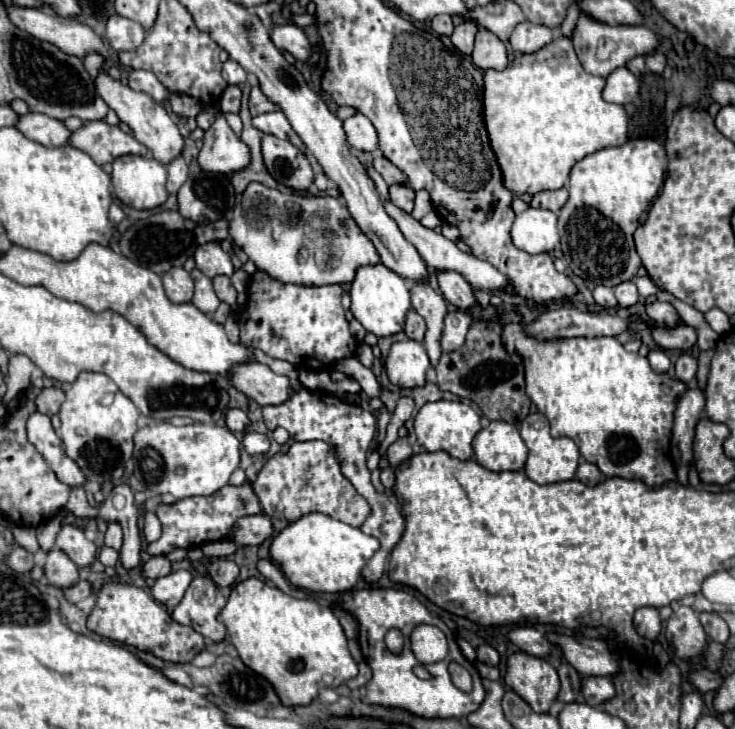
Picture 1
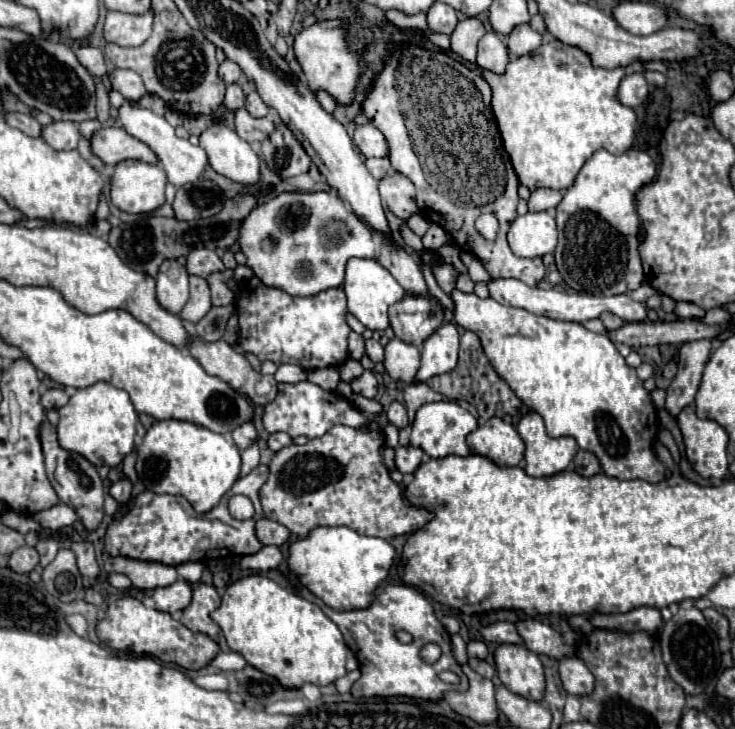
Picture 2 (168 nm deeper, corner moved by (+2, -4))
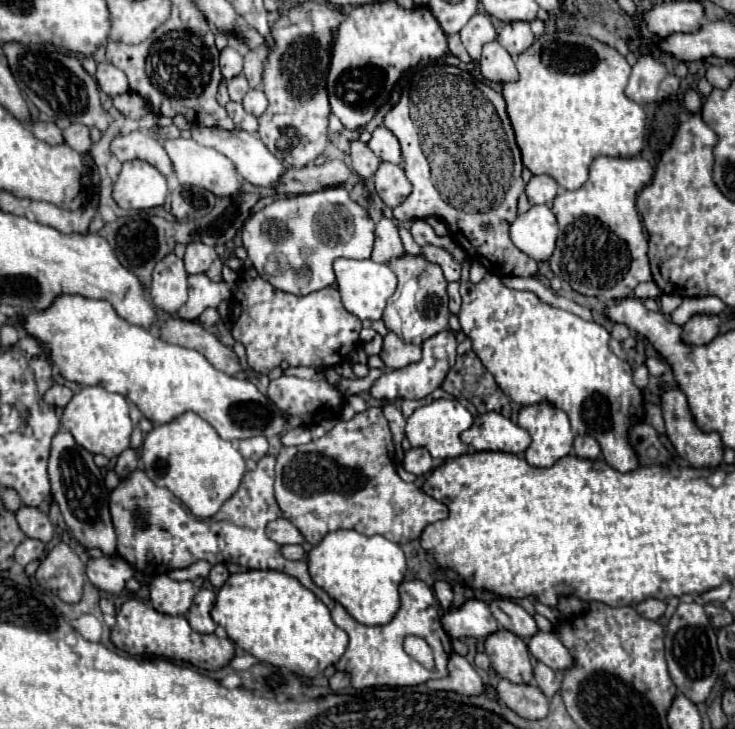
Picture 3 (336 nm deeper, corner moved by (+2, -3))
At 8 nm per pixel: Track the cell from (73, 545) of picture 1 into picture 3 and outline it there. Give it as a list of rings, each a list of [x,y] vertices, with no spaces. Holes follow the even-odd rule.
[[[89,558],[87,562],[87,578],[99,588],[109,594],[119,594],[125,588],[125,582],[133,578],[131,566],[123,562],[123,558]]]

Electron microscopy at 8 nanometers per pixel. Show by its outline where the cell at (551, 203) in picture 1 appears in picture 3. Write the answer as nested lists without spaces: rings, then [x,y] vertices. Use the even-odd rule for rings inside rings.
[[[533,176],[525,188],[529,196],[529,204],[551,204],[559,194],[559,186],[553,178],[547,176]]]

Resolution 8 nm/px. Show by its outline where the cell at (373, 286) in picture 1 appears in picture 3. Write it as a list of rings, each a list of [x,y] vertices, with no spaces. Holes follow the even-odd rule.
[[[339,258],[333,266],[337,276],[337,288],[341,292],[341,300],[347,312],[355,314],[359,320],[381,320],[387,298],[397,288],[397,278],[387,264],[377,264],[373,260],[349,260]]]

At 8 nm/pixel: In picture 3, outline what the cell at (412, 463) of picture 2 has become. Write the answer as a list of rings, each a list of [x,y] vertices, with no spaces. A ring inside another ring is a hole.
[[[411,448],[403,456],[403,468],[415,476],[421,476],[433,470],[433,458],[425,448]]]

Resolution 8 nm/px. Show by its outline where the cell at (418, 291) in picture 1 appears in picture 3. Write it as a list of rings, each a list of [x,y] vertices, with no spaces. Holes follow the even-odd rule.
[[[381,218],[375,228],[375,248],[371,254],[371,260],[389,264],[393,258],[403,258],[407,252],[403,248],[399,228],[393,220]]]

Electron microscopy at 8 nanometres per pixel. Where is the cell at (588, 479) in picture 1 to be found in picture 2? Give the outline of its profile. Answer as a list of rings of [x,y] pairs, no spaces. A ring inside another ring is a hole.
[[[583,449],[577,451],[577,455],[575,455],[575,459],[573,459],[573,469],[575,469],[577,473],[585,475],[585,477],[591,477],[591,475],[595,475],[595,473],[601,471],[599,459],[597,459],[593,453],[583,451]]]

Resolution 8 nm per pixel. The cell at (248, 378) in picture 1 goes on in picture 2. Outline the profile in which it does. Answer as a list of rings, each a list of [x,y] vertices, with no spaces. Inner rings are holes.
[[[191,341],[187,345],[189,353],[203,365],[203,369],[209,373],[209,375],[215,375],[219,379],[223,379],[225,383],[229,383],[235,391],[243,393],[245,397],[249,397],[255,405],[267,405],[269,401],[275,399],[277,395],[277,381],[273,379],[273,375],[261,375],[259,371],[255,371],[249,361],[239,355],[237,351],[233,351],[231,345],[227,345],[225,341],[213,341],[213,343],[203,343],[203,341]]]

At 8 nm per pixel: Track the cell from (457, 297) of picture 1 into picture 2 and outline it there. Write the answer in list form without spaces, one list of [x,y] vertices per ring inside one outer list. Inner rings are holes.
[[[455,289],[451,299],[455,301],[457,325],[479,335],[483,351],[489,357],[489,363],[495,367],[497,375],[529,409],[543,415],[547,433],[551,437],[571,435],[581,449],[597,455],[603,471],[609,477],[645,479],[649,483],[663,481],[665,465],[653,453],[657,411],[649,393],[643,389],[643,381],[637,377],[633,367],[625,365],[625,359],[617,353],[609,337],[591,333],[581,323],[539,317],[519,307],[501,305],[493,297],[481,299],[475,293],[467,295]]]

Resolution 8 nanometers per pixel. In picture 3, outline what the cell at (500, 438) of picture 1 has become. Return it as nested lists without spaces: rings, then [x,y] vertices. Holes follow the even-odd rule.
[[[487,412],[477,416],[473,426],[463,432],[463,442],[475,450],[523,454],[529,448],[531,438],[523,428],[499,412]]]

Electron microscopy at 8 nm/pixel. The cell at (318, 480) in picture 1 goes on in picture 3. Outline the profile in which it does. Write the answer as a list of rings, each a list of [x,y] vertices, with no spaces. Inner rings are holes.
[[[373,406],[353,416],[351,420],[339,420],[323,438],[309,444],[287,448],[283,446],[275,466],[275,498],[283,518],[287,518],[309,544],[319,544],[331,530],[353,528],[359,534],[381,534],[391,542],[405,544],[417,540],[427,524],[447,518],[447,506],[421,492],[419,484],[403,482],[393,464],[393,440],[383,410]]]

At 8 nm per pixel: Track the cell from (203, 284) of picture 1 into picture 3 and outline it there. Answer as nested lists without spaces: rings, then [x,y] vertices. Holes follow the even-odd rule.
[[[193,274],[189,276],[189,300],[177,314],[183,320],[197,320],[205,308],[219,306],[231,296],[233,290],[225,282],[211,282],[205,274]]]

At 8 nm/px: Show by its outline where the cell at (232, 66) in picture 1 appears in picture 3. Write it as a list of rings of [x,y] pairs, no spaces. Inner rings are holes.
[[[227,46],[223,52],[221,52],[221,74],[225,80],[231,80],[235,76],[239,76],[243,70],[243,54],[233,48],[233,46]]]

